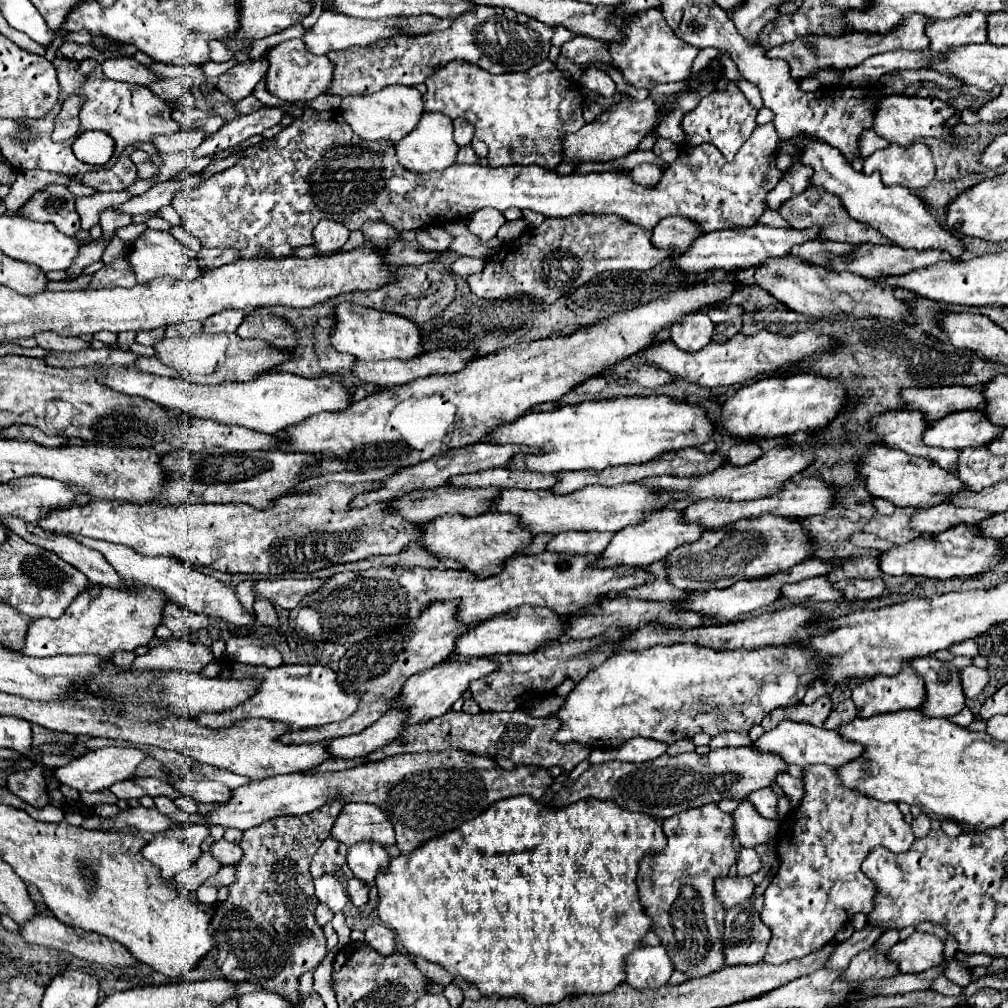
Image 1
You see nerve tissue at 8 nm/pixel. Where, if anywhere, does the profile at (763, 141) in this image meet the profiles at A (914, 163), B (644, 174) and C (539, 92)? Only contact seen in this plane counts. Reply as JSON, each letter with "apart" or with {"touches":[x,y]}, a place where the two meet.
{"A":"apart","B":{"touches":[642,184]},"C":{"touches":[522,164]}}

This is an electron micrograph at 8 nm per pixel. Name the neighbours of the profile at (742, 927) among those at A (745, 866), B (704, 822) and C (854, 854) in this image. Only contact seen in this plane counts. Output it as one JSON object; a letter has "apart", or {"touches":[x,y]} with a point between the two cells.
{"A":"apart","B":{"touches":[723,937]},"C":{"touches":[770,933]}}

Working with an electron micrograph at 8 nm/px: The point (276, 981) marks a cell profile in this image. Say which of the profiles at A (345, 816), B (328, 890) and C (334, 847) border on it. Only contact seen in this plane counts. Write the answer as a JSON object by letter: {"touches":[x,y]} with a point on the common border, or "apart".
{"A":{"touches":[335,819]},"B":{"touches":[314,890]},"C":{"touches":[313,857]}}

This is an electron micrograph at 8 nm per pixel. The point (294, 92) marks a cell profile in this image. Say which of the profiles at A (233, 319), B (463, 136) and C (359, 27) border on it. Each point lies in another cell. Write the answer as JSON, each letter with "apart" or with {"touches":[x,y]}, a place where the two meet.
{"A":"apart","B":"apart","C":{"touches":[311,51]}}

